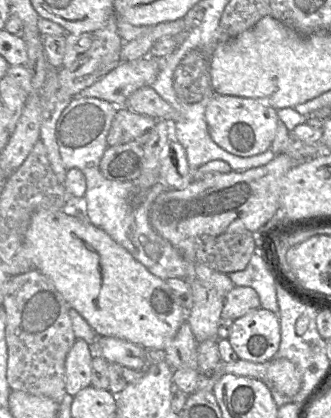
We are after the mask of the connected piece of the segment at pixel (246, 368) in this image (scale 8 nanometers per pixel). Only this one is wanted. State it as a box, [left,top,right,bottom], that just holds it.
[196,358,303,396]

